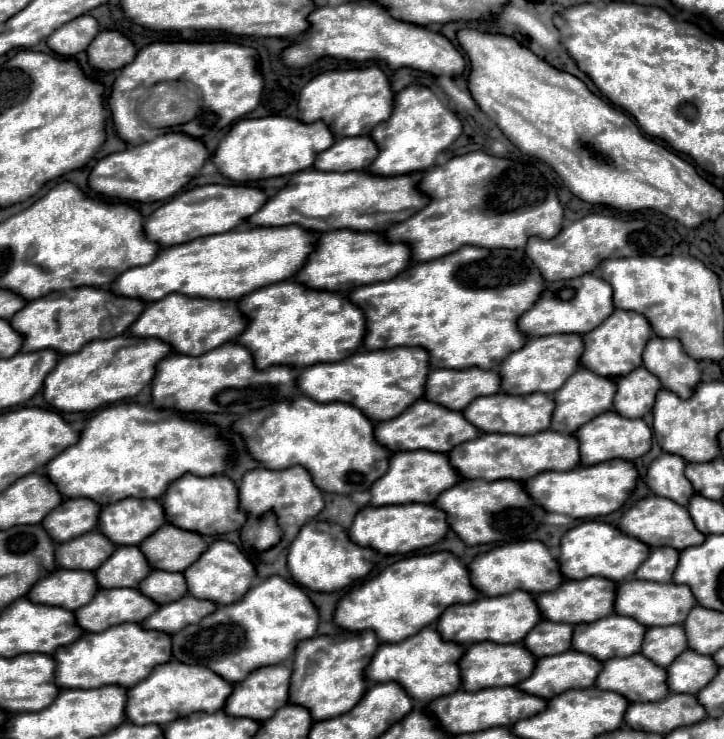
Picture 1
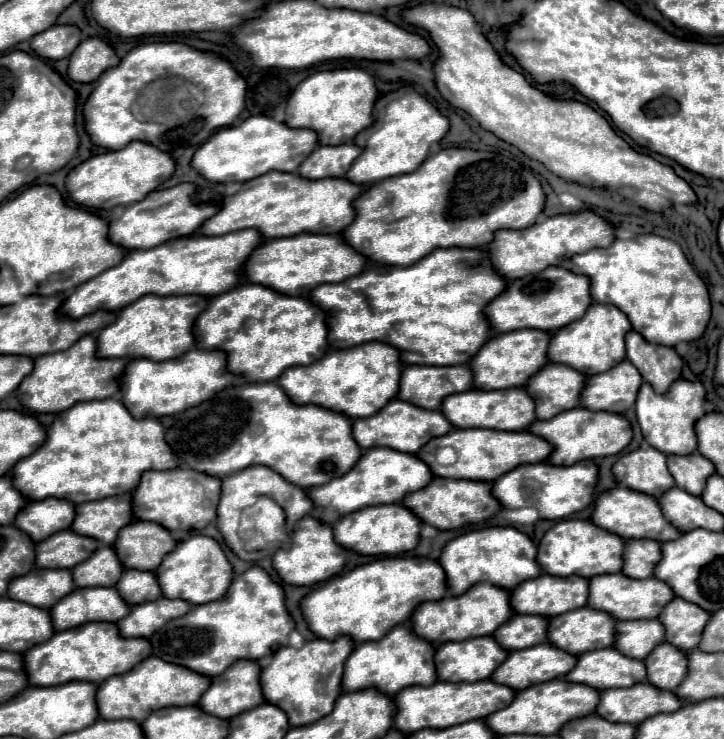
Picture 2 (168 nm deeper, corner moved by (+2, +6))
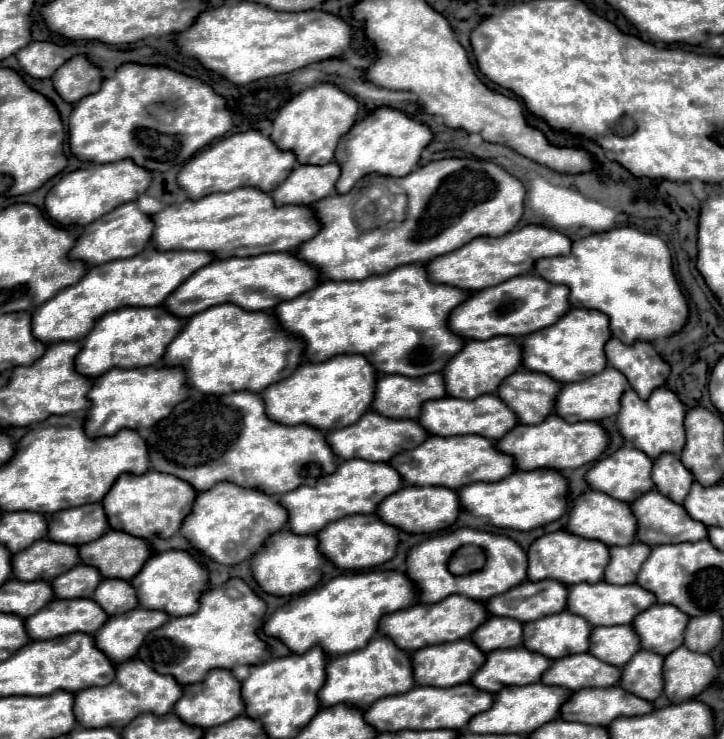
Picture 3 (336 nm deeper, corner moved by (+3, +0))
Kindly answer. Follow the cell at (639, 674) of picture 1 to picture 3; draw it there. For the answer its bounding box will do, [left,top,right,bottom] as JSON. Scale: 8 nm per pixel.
[541,653,621,691]

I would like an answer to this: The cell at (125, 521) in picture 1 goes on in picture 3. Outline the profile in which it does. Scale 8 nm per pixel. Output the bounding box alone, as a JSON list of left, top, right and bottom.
[49,503,109,545]

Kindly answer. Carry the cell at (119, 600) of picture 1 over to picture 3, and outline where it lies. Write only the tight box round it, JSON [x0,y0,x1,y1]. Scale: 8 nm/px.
[25,599,109,639]

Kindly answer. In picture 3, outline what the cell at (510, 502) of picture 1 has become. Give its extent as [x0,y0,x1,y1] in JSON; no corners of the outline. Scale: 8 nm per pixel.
[377,487,459,533]

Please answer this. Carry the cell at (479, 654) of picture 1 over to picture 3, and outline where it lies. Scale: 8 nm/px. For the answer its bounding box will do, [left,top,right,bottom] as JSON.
[413,639,485,687]

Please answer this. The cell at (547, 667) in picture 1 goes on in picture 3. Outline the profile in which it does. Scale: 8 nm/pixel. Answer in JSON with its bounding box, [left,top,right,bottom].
[471,647,551,693]

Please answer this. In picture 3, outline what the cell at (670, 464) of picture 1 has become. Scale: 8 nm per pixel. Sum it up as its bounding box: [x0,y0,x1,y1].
[585,447,655,503]

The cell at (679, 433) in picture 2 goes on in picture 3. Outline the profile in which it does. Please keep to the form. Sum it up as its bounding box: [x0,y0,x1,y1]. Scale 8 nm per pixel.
[617,387,687,459]

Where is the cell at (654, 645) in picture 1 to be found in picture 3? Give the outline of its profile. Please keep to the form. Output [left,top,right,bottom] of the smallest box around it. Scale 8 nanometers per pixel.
[589,625,639,667]

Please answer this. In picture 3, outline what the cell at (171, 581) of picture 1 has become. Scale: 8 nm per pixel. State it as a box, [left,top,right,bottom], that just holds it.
[93,579,139,615]

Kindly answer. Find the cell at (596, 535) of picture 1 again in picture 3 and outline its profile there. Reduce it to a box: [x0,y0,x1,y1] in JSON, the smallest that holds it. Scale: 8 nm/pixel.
[527,531,611,585]

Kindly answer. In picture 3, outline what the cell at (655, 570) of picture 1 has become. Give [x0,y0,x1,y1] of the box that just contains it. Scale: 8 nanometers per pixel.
[605,543,651,585]

